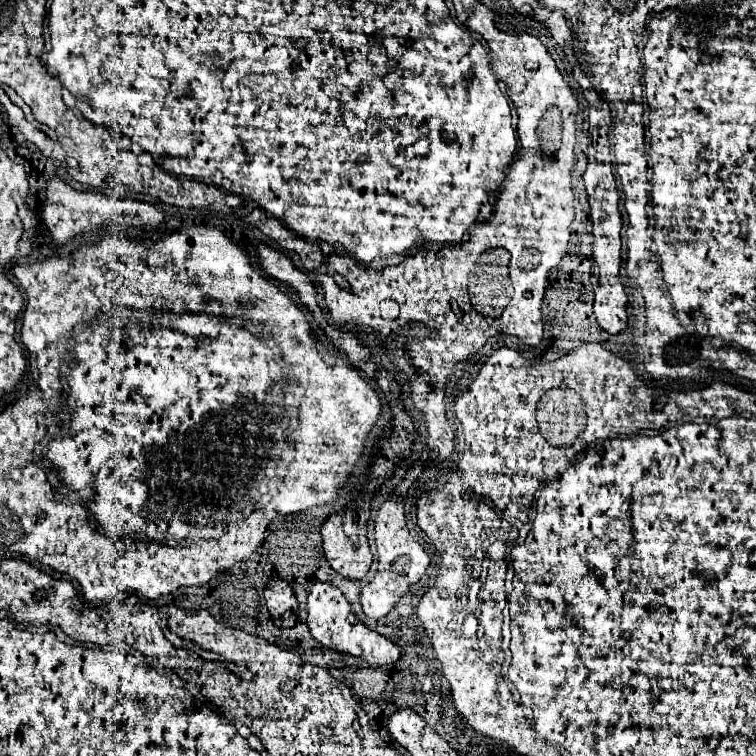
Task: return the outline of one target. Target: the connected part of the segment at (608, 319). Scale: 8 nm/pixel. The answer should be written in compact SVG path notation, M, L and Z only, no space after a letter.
M594 302L594 315L600 328L610 334L618 334L626 328L626 302Z

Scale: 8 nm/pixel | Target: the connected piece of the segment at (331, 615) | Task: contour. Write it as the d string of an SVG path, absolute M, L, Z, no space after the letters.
M314 582L308 588L308 618L306 618L306 624L312 632L312 636L320 644L324 644L324 646L328 646L330 650L336 650L336 652L358 656L372 666L394 664L400 658L400 650L386 636L366 628L360 620L354 618L354 614L350 610L350 604L342 596L342 592L334 586L330 586L328 582Z

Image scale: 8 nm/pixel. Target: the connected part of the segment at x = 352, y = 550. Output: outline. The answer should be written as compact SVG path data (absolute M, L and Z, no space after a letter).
M352 508L328 516L322 522L324 554L328 564L344 578L362 580L372 564L372 554L366 540L366 526L362 522L362 538L358 534L358 520L352 518Z

